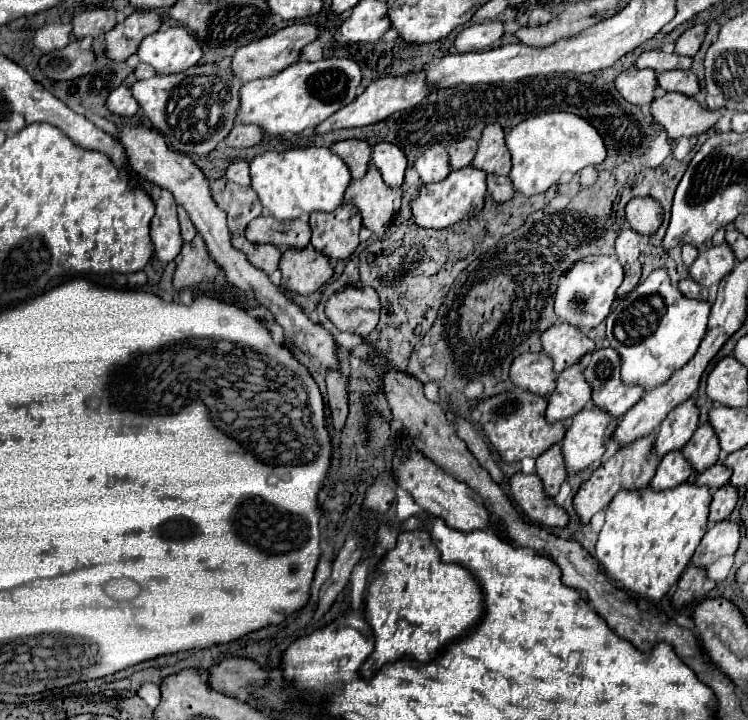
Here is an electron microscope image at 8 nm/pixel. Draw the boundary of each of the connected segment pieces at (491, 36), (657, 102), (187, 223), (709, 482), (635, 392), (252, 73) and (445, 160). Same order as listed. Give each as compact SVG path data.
M498 20L484 22L484 24L472 24L458 32L454 46L460 54L480 52L480 50L486 50L486 48L498 44L502 34L504 34L504 28L502 28L502 22L498 22Z
M658 92L650 104L650 114L666 130L668 138L678 140L682 136L690 138L708 132L724 114L724 110L712 112L698 106L694 98L682 96L678 92Z
M178 206L178 216L180 216L180 226L182 226L182 240L190 242L192 236L196 234L196 228L194 228L192 220L188 218L188 212L182 206Z
M716 462L714 466L706 468L696 476L698 486L710 486L714 490L728 484L728 480L730 480L730 468L726 468L722 462Z
M614 348L596 350L586 358L584 376L592 386L592 404L614 414L622 416L630 410L644 394L644 388L638 384L624 384L620 378L620 354Z
M290 24L282 30L278 30L276 34L272 36L266 36L262 40L254 40L242 48L236 50L234 54L234 62L232 62L232 70L234 74L242 80L242 82L250 82L250 80L256 80L256 78L268 78L268 76L274 76L278 74L280 70L288 68L290 64L294 64L300 54L302 54L302 48L310 42L314 42L318 38L318 26L314 24Z
M438 143L430 146L414 160L414 168L418 170L424 184L444 180L450 174L449 155L446 148Z

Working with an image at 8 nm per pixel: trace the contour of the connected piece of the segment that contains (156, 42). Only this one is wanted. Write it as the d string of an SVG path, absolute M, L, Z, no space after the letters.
M172 26L146 36L136 54L140 62L152 64L158 74L170 74L198 64L202 48L182 26Z

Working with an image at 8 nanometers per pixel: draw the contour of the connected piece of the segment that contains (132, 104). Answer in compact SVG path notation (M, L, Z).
M118 86L110 96L108 96L108 102L106 102L106 106L114 112L114 114L118 114L118 116L134 116L136 114L136 110L140 108L138 106L138 102L136 102L136 98L132 96L132 92L130 92L130 86Z

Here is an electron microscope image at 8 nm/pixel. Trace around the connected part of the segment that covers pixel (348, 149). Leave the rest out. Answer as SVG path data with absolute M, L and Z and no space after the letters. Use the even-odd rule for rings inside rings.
M342 140L334 142L330 150L344 160L352 178L362 178L370 162L370 144L366 140Z

